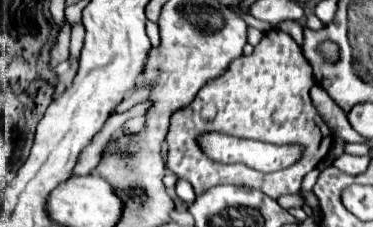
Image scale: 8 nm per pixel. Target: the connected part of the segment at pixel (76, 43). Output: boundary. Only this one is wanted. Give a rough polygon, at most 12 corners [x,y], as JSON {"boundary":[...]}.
{"boundary":[[81,22],[71,32],[73,72],[77,70],[85,28]]}

